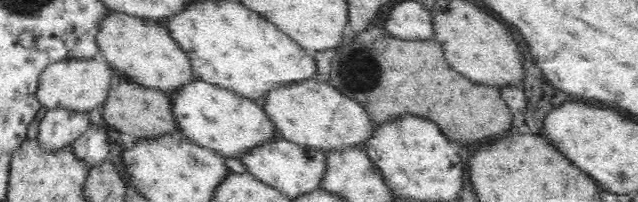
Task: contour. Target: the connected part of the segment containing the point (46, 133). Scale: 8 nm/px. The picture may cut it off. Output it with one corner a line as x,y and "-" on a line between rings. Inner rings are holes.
72,108
49,109
39,122
38,140
48,150
62,149
65,145
72,144
90,126
88,112

